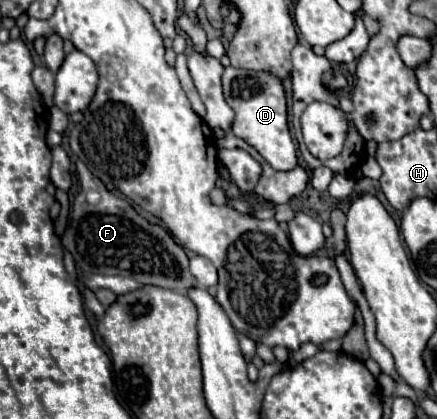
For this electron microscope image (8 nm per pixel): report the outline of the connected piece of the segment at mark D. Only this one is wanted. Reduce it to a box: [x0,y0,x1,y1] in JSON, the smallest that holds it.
[223,67,297,171]

